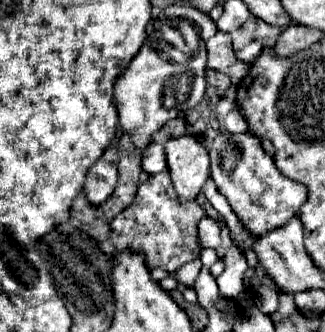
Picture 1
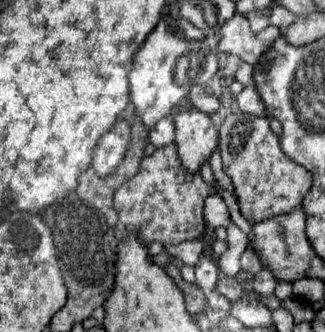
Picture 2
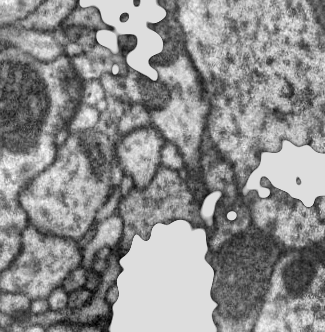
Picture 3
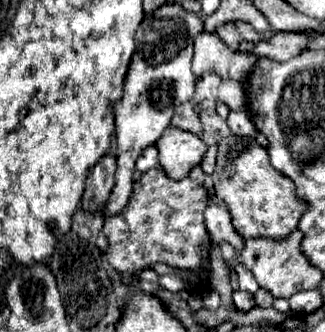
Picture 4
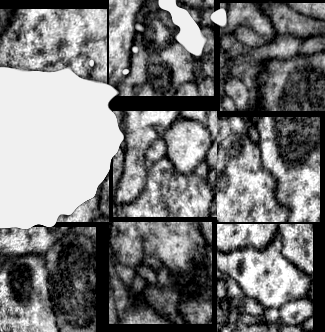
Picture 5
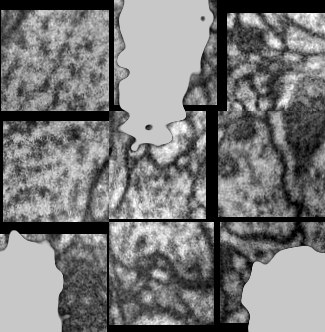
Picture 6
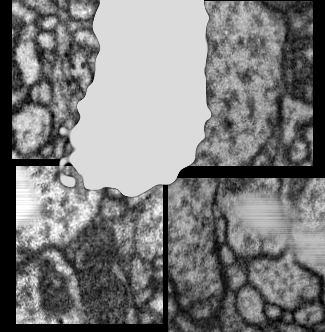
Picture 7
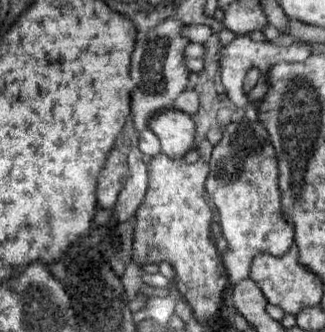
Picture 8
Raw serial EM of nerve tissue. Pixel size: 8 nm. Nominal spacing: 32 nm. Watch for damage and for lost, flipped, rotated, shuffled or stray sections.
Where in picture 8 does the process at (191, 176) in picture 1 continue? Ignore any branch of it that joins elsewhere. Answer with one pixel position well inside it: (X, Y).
(175, 130)

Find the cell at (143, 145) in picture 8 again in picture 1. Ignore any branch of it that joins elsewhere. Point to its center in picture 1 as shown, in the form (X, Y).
(154, 163)

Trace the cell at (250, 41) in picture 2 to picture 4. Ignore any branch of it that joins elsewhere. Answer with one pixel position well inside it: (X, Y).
(210, 53)

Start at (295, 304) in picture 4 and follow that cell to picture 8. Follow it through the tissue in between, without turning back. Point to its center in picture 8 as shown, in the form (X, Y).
(315, 318)

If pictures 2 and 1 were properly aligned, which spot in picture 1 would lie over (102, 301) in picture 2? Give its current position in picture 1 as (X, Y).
(106, 330)

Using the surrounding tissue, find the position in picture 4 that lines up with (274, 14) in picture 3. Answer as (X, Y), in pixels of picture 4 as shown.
(54, 12)

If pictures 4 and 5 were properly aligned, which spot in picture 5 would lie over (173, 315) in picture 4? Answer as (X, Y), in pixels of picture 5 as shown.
(164, 311)

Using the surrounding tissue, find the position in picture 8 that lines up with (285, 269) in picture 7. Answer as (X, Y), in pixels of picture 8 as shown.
(288, 268)

